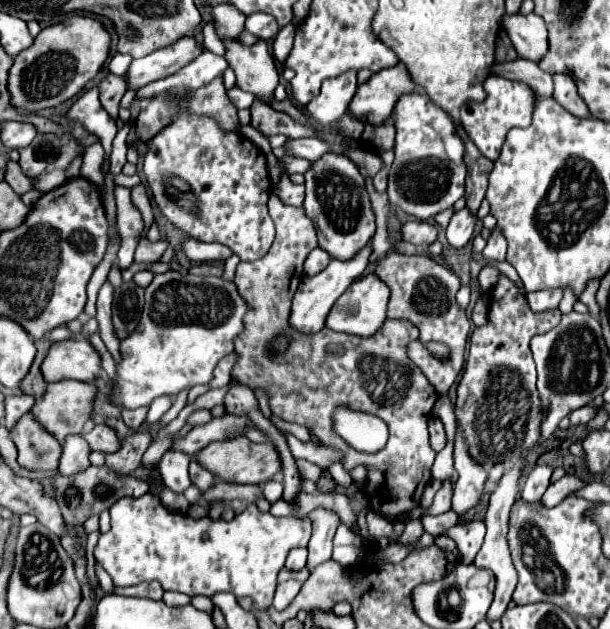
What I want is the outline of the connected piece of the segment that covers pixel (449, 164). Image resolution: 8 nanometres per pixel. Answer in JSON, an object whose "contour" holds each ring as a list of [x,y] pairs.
{"contour":[[[411,93],[399,99],[399,107],[395,107],[395,129],[397,129],[397,137],[395,137],[395,161],[389,167],[389,185],[387,185],[387,195],[389,195],[389,203],[393,207],[403,209],[405,213],[427,221],[433,219],[437,213],[453,207],[453,203],[457,199],[463,197],[465,193],[465,163],[463,163],[463,141],[457,137],[453,121],[439,111],[431,99],[427,99],[425,93]]]}

